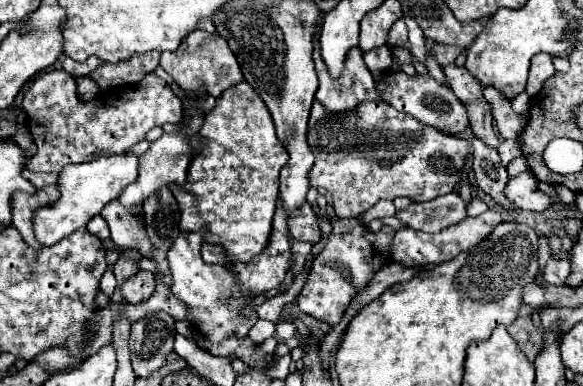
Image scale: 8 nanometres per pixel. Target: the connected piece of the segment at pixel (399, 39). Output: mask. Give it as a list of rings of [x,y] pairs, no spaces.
[[[401,18],[391,26],[387,44],[389,46],[405,46],[405,48],[409,48],[409,42],[407,42],[407,26],[405,26],[405,22]]]

